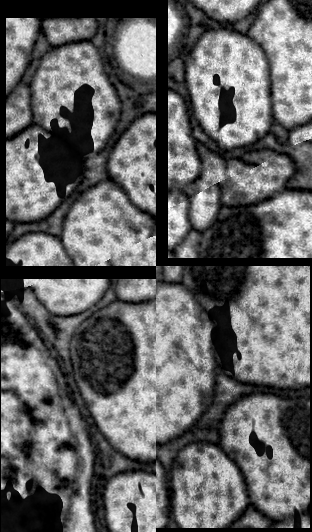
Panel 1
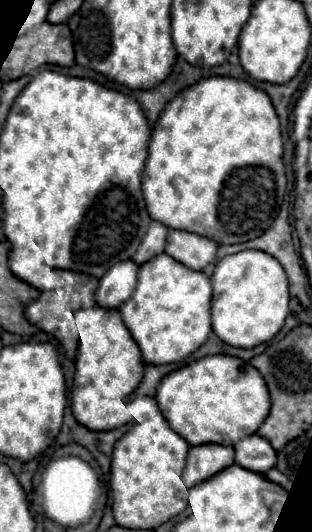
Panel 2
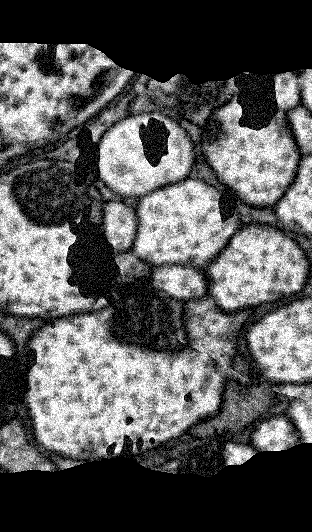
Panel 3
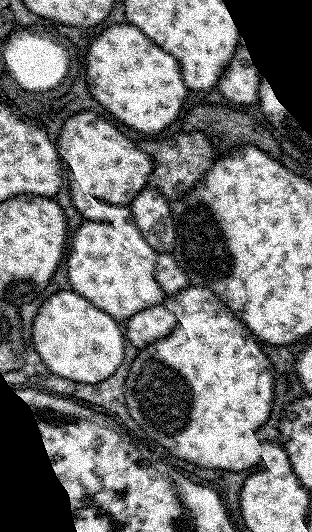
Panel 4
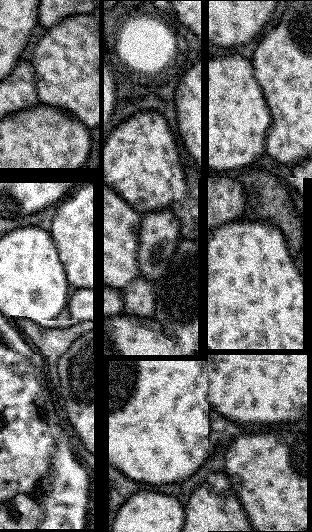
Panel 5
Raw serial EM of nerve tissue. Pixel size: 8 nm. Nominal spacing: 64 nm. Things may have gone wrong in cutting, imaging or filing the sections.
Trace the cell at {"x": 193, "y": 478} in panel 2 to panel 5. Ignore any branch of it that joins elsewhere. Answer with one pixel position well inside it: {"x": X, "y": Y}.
{"x": 19, "y": 92}

